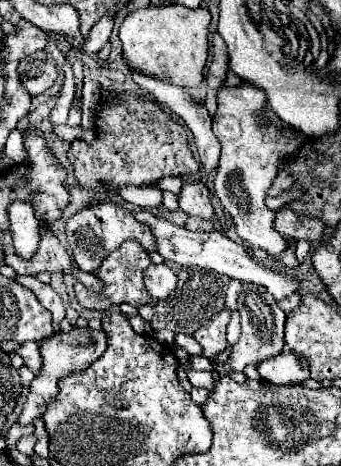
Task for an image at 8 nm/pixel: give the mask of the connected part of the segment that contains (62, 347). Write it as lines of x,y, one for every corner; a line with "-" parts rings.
73,327
73,331
69,331
69,333
57,331
55,335
51,335
47,339
41,339
39,341
39,351
41,351
41,359
43,359
41,371
39,371
39,375
35,375
35,379
29,385
29,397
27,397
25,407
19,415
19,423
29,425
33,419
41,417
45,413
47,405
57,395
59,379
67,377
69,373
85,371
95,359
99,359
103,355
105,347
107,347
107,335
103,331
91,331
91,327
85,327
85,329

